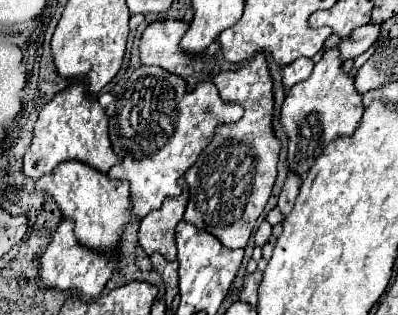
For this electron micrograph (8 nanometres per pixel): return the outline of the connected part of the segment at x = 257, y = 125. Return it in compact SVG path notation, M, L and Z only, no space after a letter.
M256 54L244 68L234 72L220 72L212 78L224 102L236 102L244 108L244 116L228 126L218 126L212 142L200 154L198 162L186 172L190 186L190 200L184 220L198 230L210 232L226 248L244 248L256 226L258 216L270 198L280 142L272 132L272 78L264 54Z

